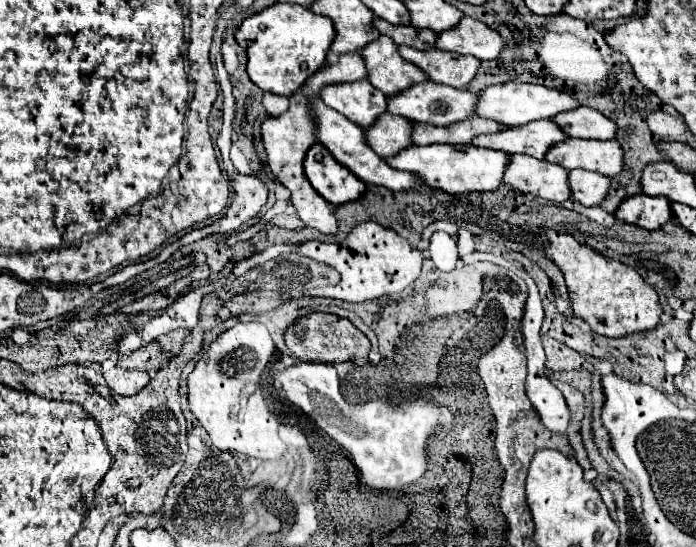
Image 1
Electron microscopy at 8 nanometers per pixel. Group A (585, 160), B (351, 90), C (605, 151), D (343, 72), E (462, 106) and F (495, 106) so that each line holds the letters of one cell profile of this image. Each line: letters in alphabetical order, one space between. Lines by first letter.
A C
B
D
E
F

